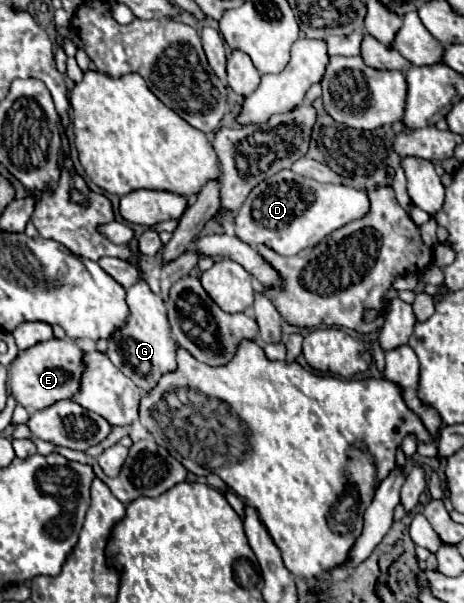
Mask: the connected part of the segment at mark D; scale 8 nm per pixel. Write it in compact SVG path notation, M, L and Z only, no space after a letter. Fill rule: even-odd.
M291 170L259 182L235 214L235 236L249 246L265 244L281 256L293 256L303 248L311 248L321 242L331 230L345 226L347 222L361 218L369 210L367 194L343 184L321 184L311 178L303 178Z

